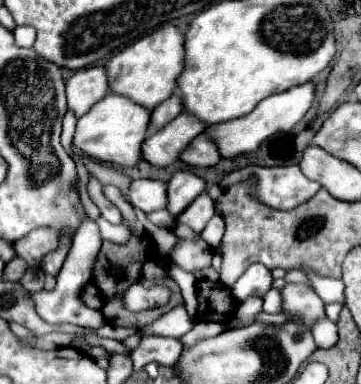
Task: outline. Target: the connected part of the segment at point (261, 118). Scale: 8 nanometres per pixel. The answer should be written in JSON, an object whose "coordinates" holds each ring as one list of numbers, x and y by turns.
{"coordinates":[[307,82,307,84,301,84,297,88,285,90,281,94,269,96,251,114,237,118,237,120,217,124,217,128,209,126,205,132,215,138,223,158,235,158,239,154,247,154,247,152,257,150,265,138,269,138,277,132,289,132,313,106,313,100,315,100,315,82]]}

